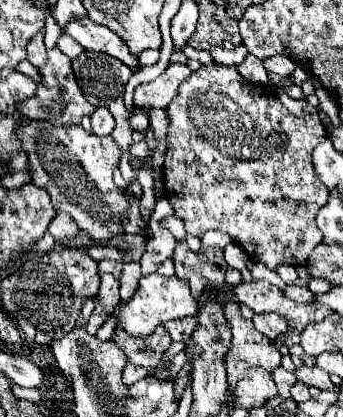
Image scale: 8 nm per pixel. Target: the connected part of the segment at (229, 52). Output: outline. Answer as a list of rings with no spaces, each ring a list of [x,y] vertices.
[[[239,45],[239,47],[235,47],[235,49],[215,47],[215,49],[211,49],[209,53],[211,53],[211,59],[213,59],[217,65],[241,65],[243,59],[247,57],[245,45]]]

